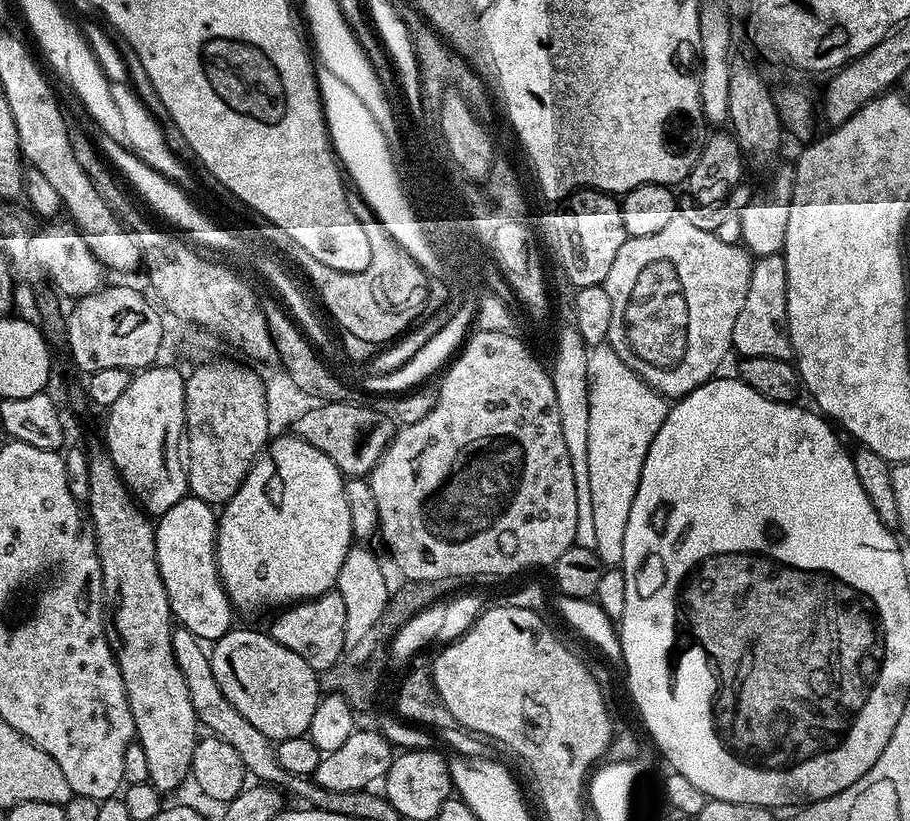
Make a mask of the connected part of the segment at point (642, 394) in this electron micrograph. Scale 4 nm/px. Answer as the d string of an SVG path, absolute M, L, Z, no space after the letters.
M609 344L591 345L588 353L588 375L592 398L592 501L594 502L594 535L601 560L612 566L624 563L622 542L626 542L626 521L634 494L638 494L640 471L646 462L654 434L662 430L670 404L637 376Z

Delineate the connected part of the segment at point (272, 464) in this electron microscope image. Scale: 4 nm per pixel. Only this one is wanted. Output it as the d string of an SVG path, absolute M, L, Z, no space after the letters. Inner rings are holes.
M295 434L275 437L256 457L242 486L238 486L238 490L230 497L227 504L219 509L216 525L216 565L220 571L220 580L224 583L224 592L237 613L260 612L263 608L276 610L281 606L298 604L302 600L315 600L322 593L335 589L338 570L342 570L342 562L346 559L346 554L354 547L354 537L350 526L350 506L346 506L345 479L344 473L338 470L338 466L334 466L334 462L330 462L330 458L326 458L326 454L322 454L322 450L314 450L310 442L301 440Z

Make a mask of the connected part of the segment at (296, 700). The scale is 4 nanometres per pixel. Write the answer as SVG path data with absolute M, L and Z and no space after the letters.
M236 626L211 645L210 655L214 678L218 678L218 686L222 694L226 694L226 702L230 702L230 706L234 706L234 710L238 710L238 714L250 722L250 726L262 730L262 734L266 734L273 742L307 733L322 689L316 671L305 660L298 658L294 650L286 650L286 646L279 644L267 631L255 632L252 628Z

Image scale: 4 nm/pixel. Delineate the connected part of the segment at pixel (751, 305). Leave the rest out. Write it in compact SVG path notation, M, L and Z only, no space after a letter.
M783 255L762 256L752 265L750 274L750 290L746 294L746 302L742 306L742 314L738 314L738 322L734 322L732 347L741 357L757 356L758 358L778 358L791 361L792 339L788 333L788 311L786 310L786 262Z

